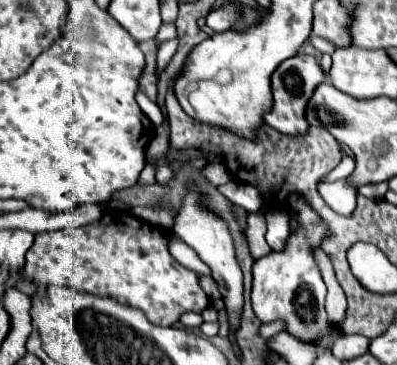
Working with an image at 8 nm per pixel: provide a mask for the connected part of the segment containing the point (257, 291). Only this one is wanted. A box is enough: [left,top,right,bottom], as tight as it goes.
[251,195,331,341]

